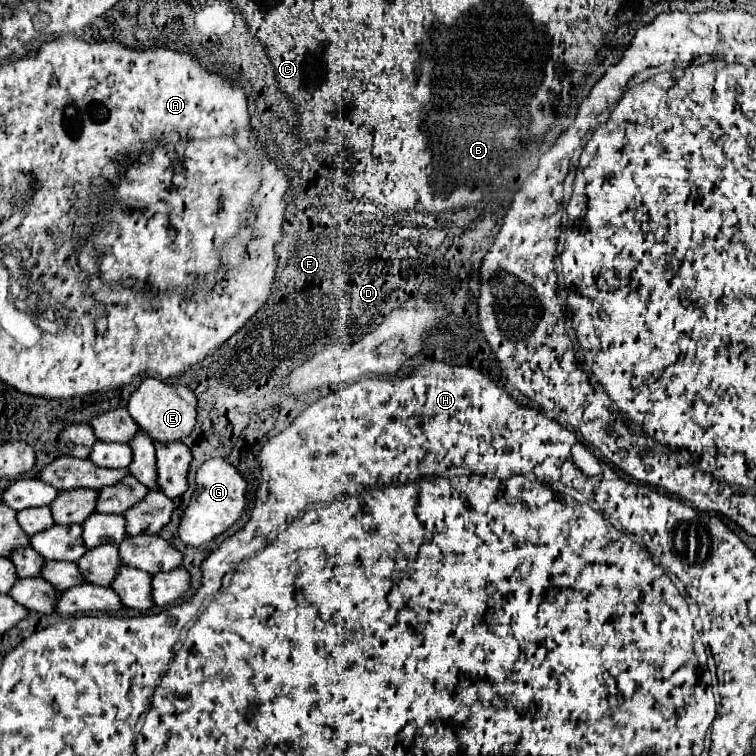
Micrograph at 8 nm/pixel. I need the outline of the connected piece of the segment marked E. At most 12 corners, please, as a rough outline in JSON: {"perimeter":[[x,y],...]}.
{"perimeter":[[149,377],[127,409],[153,441],[191,435],[197,399],[187,385]]}

